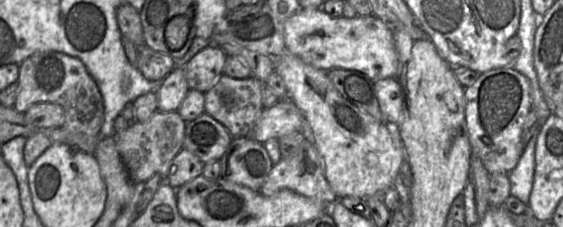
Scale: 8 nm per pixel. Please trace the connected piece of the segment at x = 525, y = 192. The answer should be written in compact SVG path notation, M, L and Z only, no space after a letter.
M538 133L533 135L524 148L517 166L509 173L510 195L528 204L535 171L535 148Z

